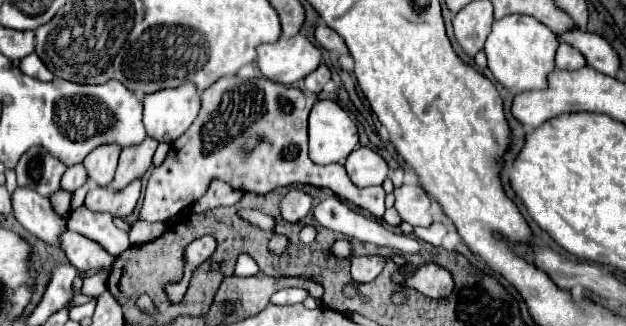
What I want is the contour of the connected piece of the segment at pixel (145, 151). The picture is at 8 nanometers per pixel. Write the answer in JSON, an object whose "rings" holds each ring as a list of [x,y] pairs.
{"rings":[[[146,137],[146,141],[142,145],[136,145],[134,149],[124,149],[120,153],[118,169],[116,169],[114,181],[110,183],[110,189],[122,191],[132,181],[144,179],[146,171],[152,165],[152,155],[154,155],[156,147],[158,147],[158,141],[150,141],[150,137]]]}

